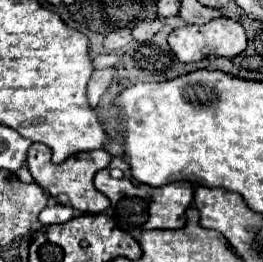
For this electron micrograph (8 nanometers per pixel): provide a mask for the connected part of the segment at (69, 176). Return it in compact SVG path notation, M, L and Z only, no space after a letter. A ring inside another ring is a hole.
M34 143L32 151L28 153L28 169L32 173L32 177L36 179L36 183L48 191L50 197L54 197L58 203L64 203L76 211L82 213L102 213L110 201L106 195L102 195L96 187L94 187L94 175L102 169L106 169L112 161L112 155L104 149L94 149L88 153L76 153L72 157L68 157L64 163L54 165L52 163L52 151L48 145L42 143Z

